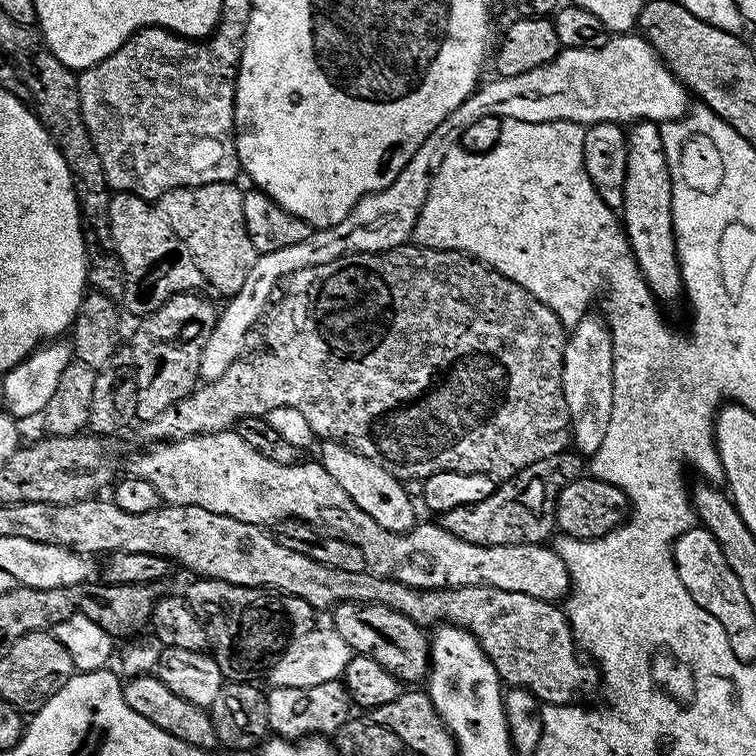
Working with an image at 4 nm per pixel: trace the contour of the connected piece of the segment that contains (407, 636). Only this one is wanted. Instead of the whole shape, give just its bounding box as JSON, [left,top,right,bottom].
[330,604,430,682]

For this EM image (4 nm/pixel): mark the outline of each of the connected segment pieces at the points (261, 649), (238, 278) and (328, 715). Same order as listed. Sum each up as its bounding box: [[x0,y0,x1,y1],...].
[[186,578,317,681],[158,183,258,298],[269,680,354,740]]

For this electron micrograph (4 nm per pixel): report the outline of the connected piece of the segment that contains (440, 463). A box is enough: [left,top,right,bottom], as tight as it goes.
[142,242,570,482]

